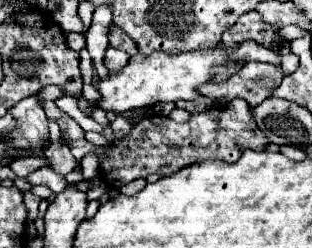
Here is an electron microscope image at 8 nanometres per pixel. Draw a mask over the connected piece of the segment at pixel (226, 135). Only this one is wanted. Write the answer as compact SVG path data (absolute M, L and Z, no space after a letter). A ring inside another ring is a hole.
M234 98L226 106L208 108L200 114L192 114L192 118L184 124L178 124L166 116L140 120L132 128L128 138L118 138L110 144L110 148L106 148L106 154L100 156L100 172L108 184L114 184L114 188L122 188L136 178L146 178L150 174L170 176L186 166L206 160L236 162L244 150L262 152L268 144L270 140L256 126L248 102L242 98Z

